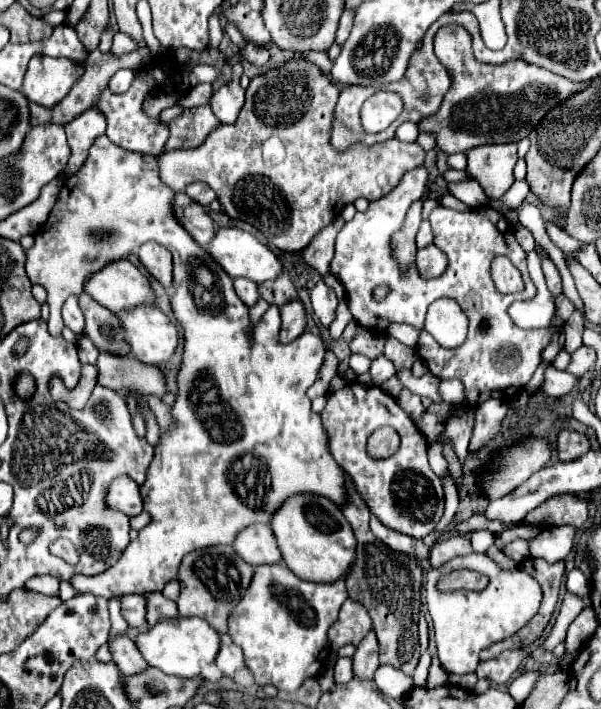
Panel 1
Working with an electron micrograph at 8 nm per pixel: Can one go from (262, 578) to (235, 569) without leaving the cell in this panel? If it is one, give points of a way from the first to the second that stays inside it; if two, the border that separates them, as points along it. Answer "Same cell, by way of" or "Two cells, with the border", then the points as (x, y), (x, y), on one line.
Two cells, with the border (228, 632), (229, 615), (237, 606), (237, 603), (245, 596), (246, 590), (249, 588), (253, 578), (254, 568)

